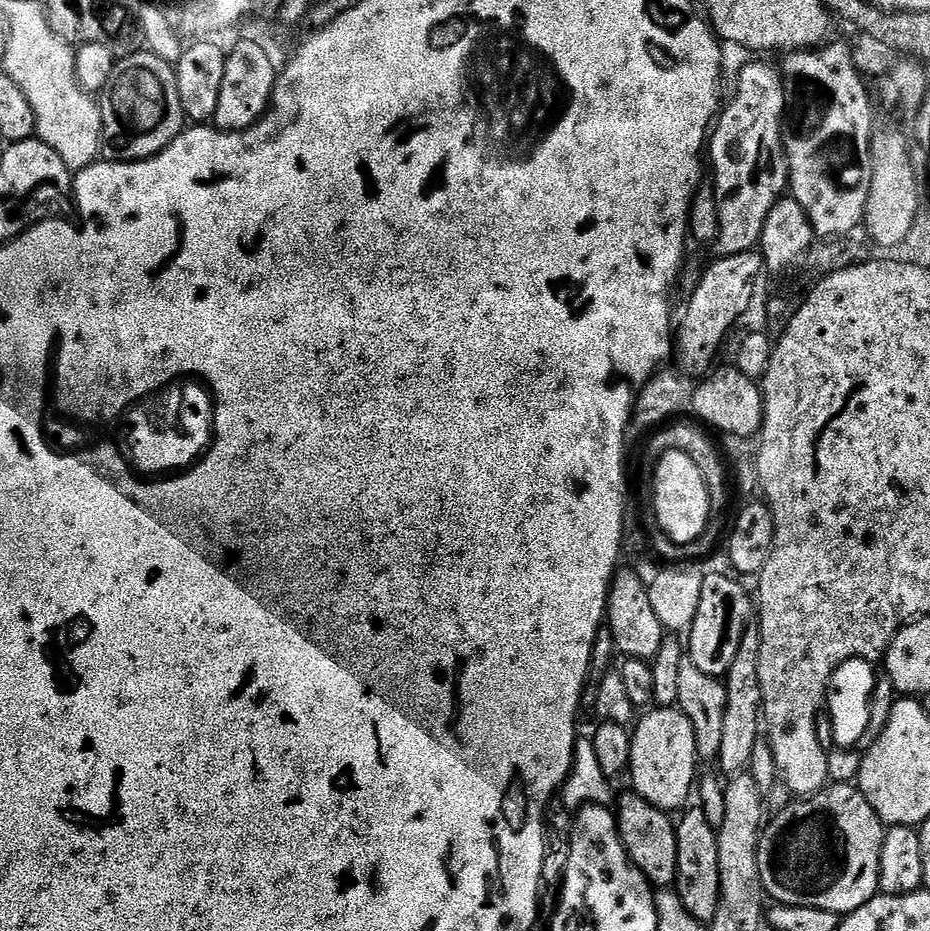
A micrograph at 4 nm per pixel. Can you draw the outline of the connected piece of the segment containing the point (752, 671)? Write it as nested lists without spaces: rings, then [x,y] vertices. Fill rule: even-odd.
[[[753,622],[749,624],[746,634],[742,634],[742,646],[738,646],[738,655],[735,656],[728,675],[723,677],[726,710],[722,720],[722,746],[718,768],[724,774],[743,773],[749,767],[755,744],[762,738],[764,699],[762,682],[758,678],[758,658],[762,658],[762,634],[759,623]]]

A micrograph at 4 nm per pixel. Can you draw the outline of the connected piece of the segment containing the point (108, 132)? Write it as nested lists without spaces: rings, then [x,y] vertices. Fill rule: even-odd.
[[[107,43],[81,44],[76,48],[76,77],[85,92],[97,94],[96,92],[101,91],[100,96],[98,95],[102,118],[100,156],[105,160],[117,160],[123,164],[148,160],[166,150],[166,146],[170,146],[170,142],[174,142],[174,138],[178,138],[186,127],[186,117],[176,81],[176,68],[156,57],[152,51],[141,50],[133,56],[121,56],[118,59]]]

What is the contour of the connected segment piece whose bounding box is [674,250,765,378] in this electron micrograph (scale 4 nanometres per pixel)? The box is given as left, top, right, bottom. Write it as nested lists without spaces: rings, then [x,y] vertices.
[[[759,251],[743,252],[733,256],[720,256],[703,273],[699,273],[695,288],[691,289],[688,305],[684,308],[684,317],[679,317],[678,327],[674,332],[674,360],[677,360],[679,371],[693,378],[703,378],[713,371],[717,363],[716,355],[724,344],[724,339],[732,332],[732,327],[752,308],[752,299],[756,296],[756,283],[760,280],[760,272],[765,271],[764,257]]]

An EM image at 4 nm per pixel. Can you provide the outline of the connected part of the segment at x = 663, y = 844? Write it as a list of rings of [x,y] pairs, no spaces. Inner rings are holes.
[[[628,790],[621,798],[620,805],[615,805],[614,815],[616,828],[620,831],[620,841],[624,843],[624,849],[632,859],[632,865],[657,889],[664,890],[675,885],[678,842],[673,817],[663,808],[655,808],[653,804],[646,802],[646,798],[642,798],[635,790]]]

